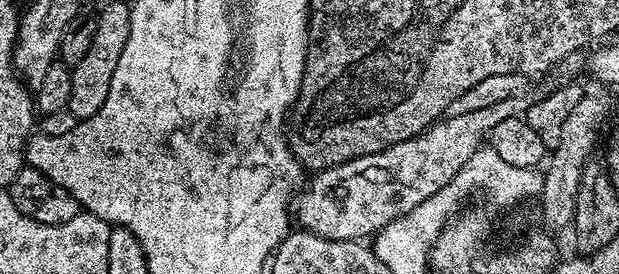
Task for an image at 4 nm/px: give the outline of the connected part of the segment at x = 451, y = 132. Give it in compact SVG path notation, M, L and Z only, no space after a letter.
M522 92L507 100L499 100L499 104L491 104L491 108L479 108L479 112L446 117L422 134L403 140L383 152L359 156L359 160L316 171L310 177L313 179L309 187L307 182L296 199L296 225L310 234L340 242L372 239L385 225L411 212L423 200L451 183L463 164L492 135L496 126L503 124L503 120L522 117L533 107L535 98L531 95Z

